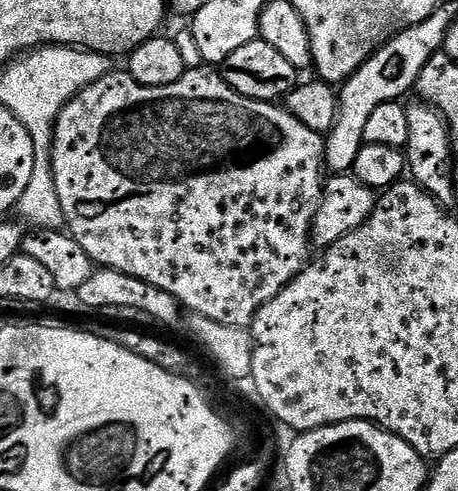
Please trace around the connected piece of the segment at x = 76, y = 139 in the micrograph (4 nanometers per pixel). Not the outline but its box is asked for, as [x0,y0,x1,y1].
[51,69,325,328]

